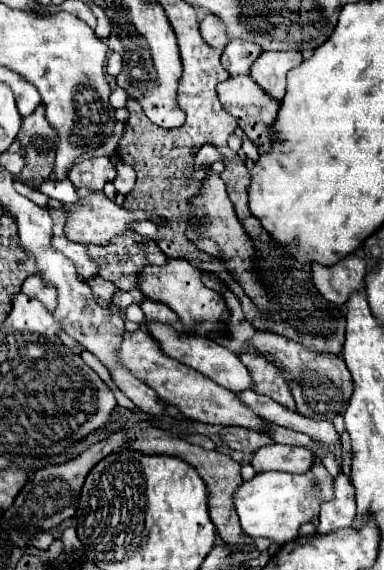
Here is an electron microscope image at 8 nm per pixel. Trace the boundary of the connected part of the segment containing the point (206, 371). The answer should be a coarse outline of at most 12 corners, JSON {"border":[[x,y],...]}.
{"border":[[146,324],[164,354],[242,392],[252,376],[226,346]]}

